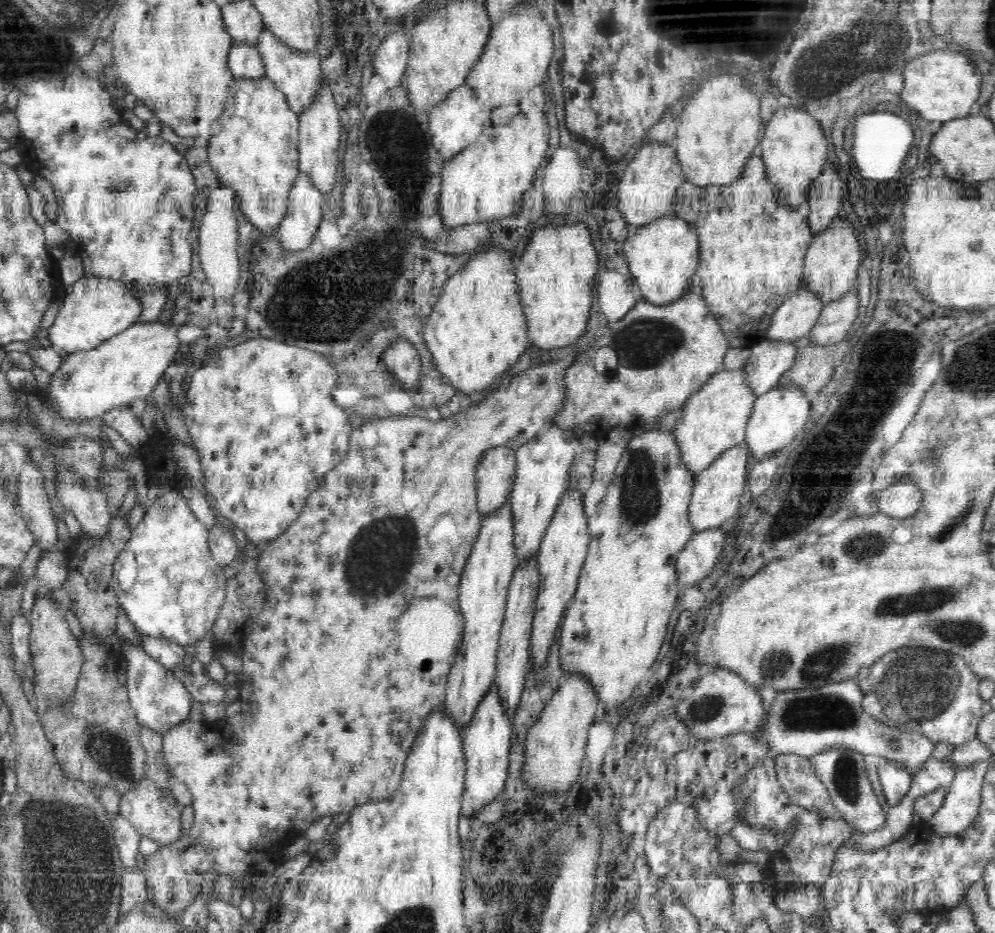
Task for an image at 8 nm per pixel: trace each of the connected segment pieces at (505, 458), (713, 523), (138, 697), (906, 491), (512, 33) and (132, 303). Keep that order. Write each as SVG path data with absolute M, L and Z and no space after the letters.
M500 446L483 452L481 460L476 469L477 482L477 507L481 516L488 516L496 512L498 508L507 504L512 492L515 480L516 457L515 452L508 447Z
M736 446L722 452L715 462L703 470L694 479L693 493L688 511L689 523L695 532L704 532L712 528L720 528L729 517L740 508L740 496L746 486L746 470L748 470L749 450L746 446Z
M122 642L122 652L127 661L126 692L137 723L152 732L164 735L185 721L194 704L186 685L174 677L172 670L152 658L142 647Z
M908 478L894 481L876 496L879 511L895 519L905 519L916 514L923 502L923 491Z
M535 2L518 4L508 12L508 17L505 17L500 23L493 24L484 52L480 54L480 58L476 60L466 79L466 85L472 87L476 93L476 99L482 102L486 109L491 110L500 106L508 106L508 104L520 105L521 101L527 98L532 86L546 87L549 84L549 80L545 81L544 78L548 74L548 66L550 66L550 60L554 54L552 30L550 30L548 22L544 22L544 16L540 16L538 10L540 8L536 6Z
M82 277L60 292L62 306L48 329L50 344L68 354L87 351L130 328L142 312L140 299L122 281L98 277Z

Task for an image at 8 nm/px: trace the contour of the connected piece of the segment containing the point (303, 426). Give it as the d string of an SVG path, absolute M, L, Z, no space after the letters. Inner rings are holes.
M258 338L258 340L247 340L242 344L233 347L219 348L214 354L206 358L204 362L197 366L189 380L189 386L185 392L185 403L181 406L184 414L185 424L192 437L194 449L198 452L200 465L204 473L204 486L209 496L214 499L218 512L224 518L228 518L235 528L242 530L250 543L258 545L265 540L272 541L286 532L286 529L303 512L309 496L318 488L324 475L331 472L344 456L348 455L350 434L352 434L353 419L350 413L338 406L332 400L332 390L338 386L338 372L334 366L328 364L328 358L316 352L310 352L304 348L292 348L292 345L282 344L276 340L268 338Z

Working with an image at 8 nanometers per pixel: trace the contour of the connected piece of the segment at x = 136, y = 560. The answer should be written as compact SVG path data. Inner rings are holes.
M168 492L146 509L143 519L131 530L124 550L114 560L111 589L117 595L121 610L142 634L168 640L183 647L202 640L212 626L227 592L227 579L222 566L215 561L208 546L208 529L188 507L188 501L179 492Z

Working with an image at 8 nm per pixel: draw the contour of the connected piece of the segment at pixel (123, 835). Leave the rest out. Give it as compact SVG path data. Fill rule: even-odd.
M120 813L118 816L111 816L112 827L114 827L114 843L118 847L118 854L127 870L137 870L136 856L140 850L138 842L140 842L140 833L134 829L134 825L130 824Z

